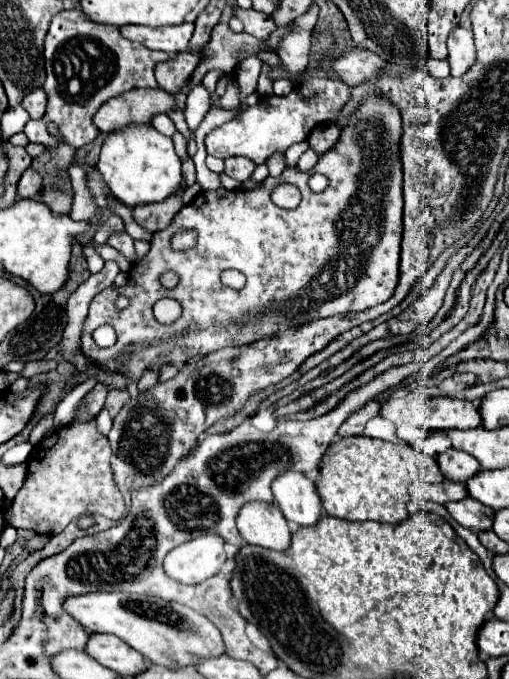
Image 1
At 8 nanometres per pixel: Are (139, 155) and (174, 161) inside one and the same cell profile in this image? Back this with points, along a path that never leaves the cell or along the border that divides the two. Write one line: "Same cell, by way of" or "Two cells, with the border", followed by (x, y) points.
Same cell, by way of (157, 161)

